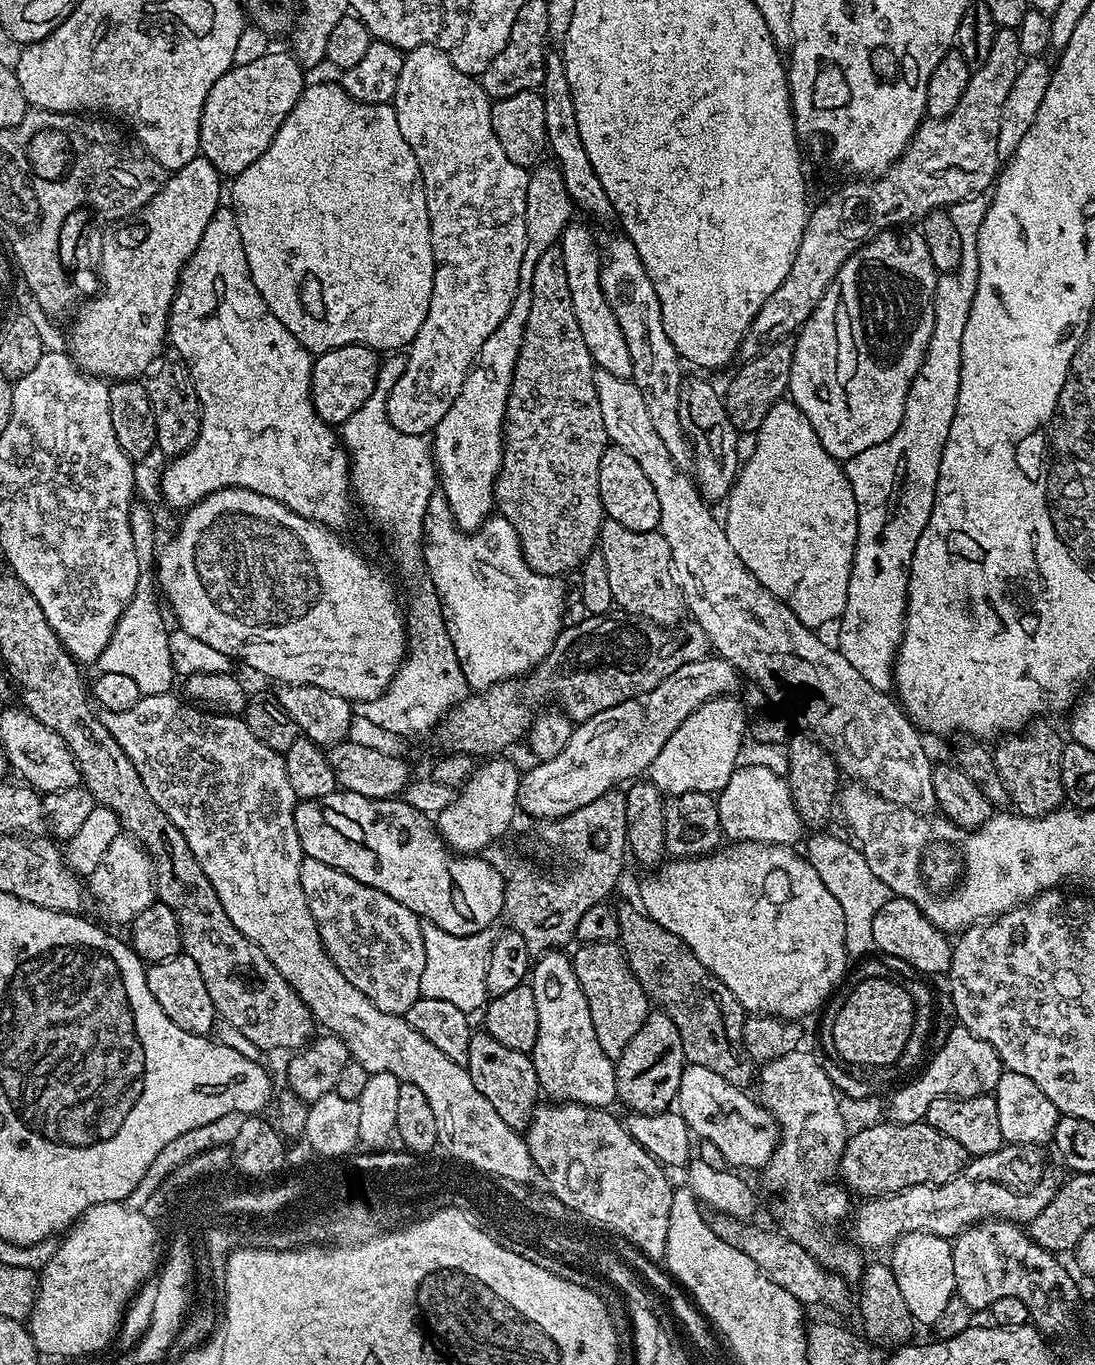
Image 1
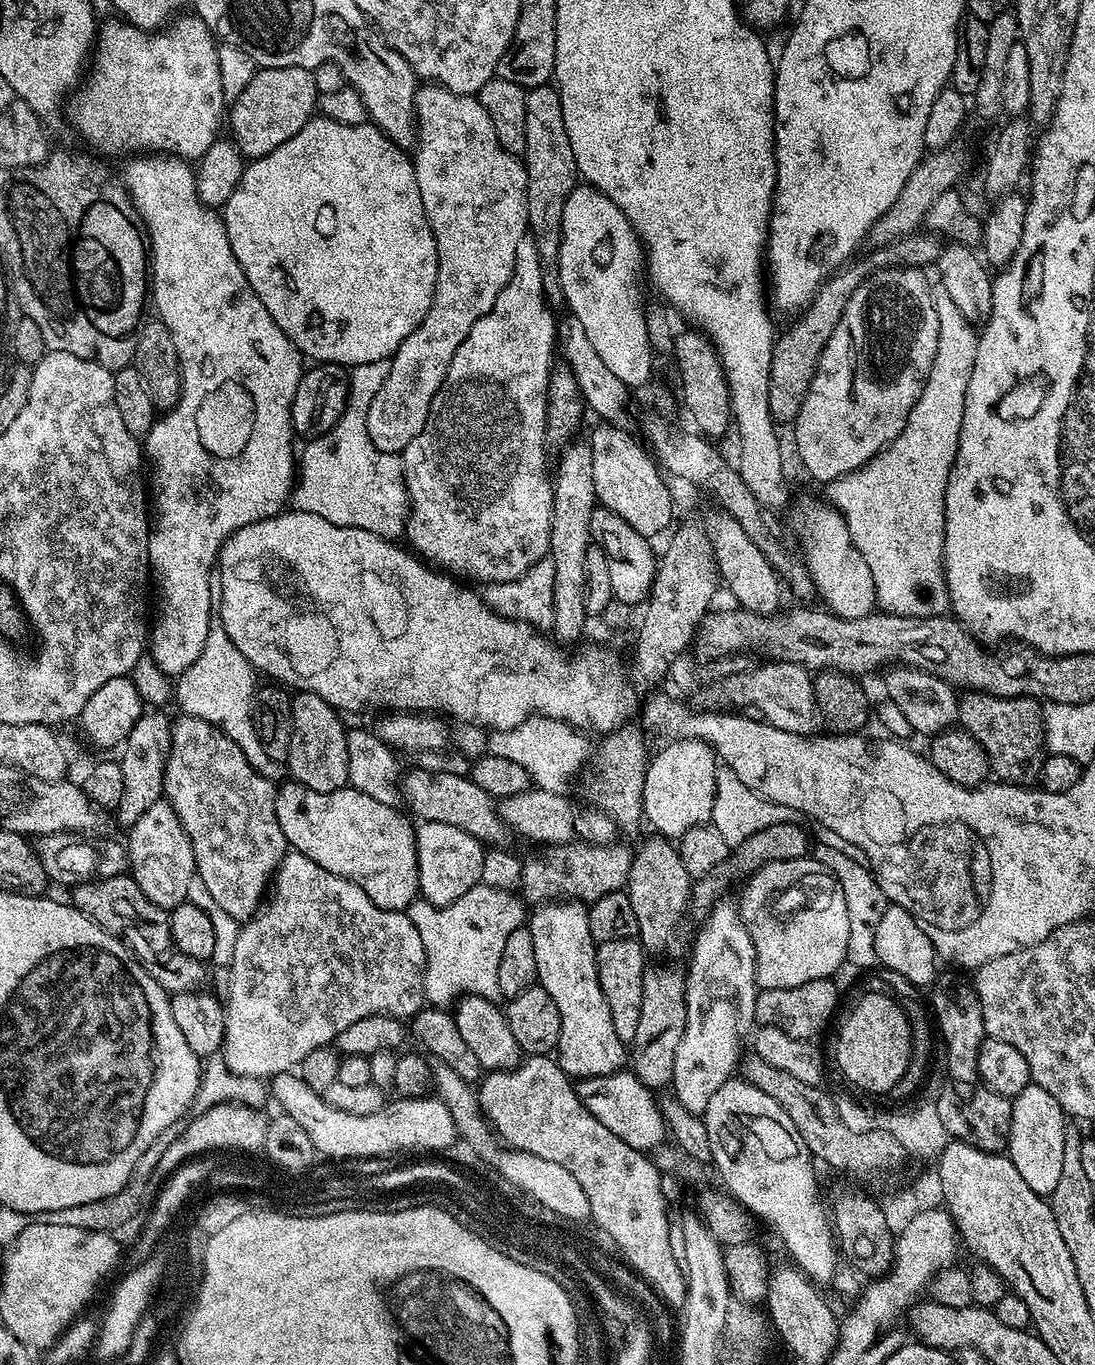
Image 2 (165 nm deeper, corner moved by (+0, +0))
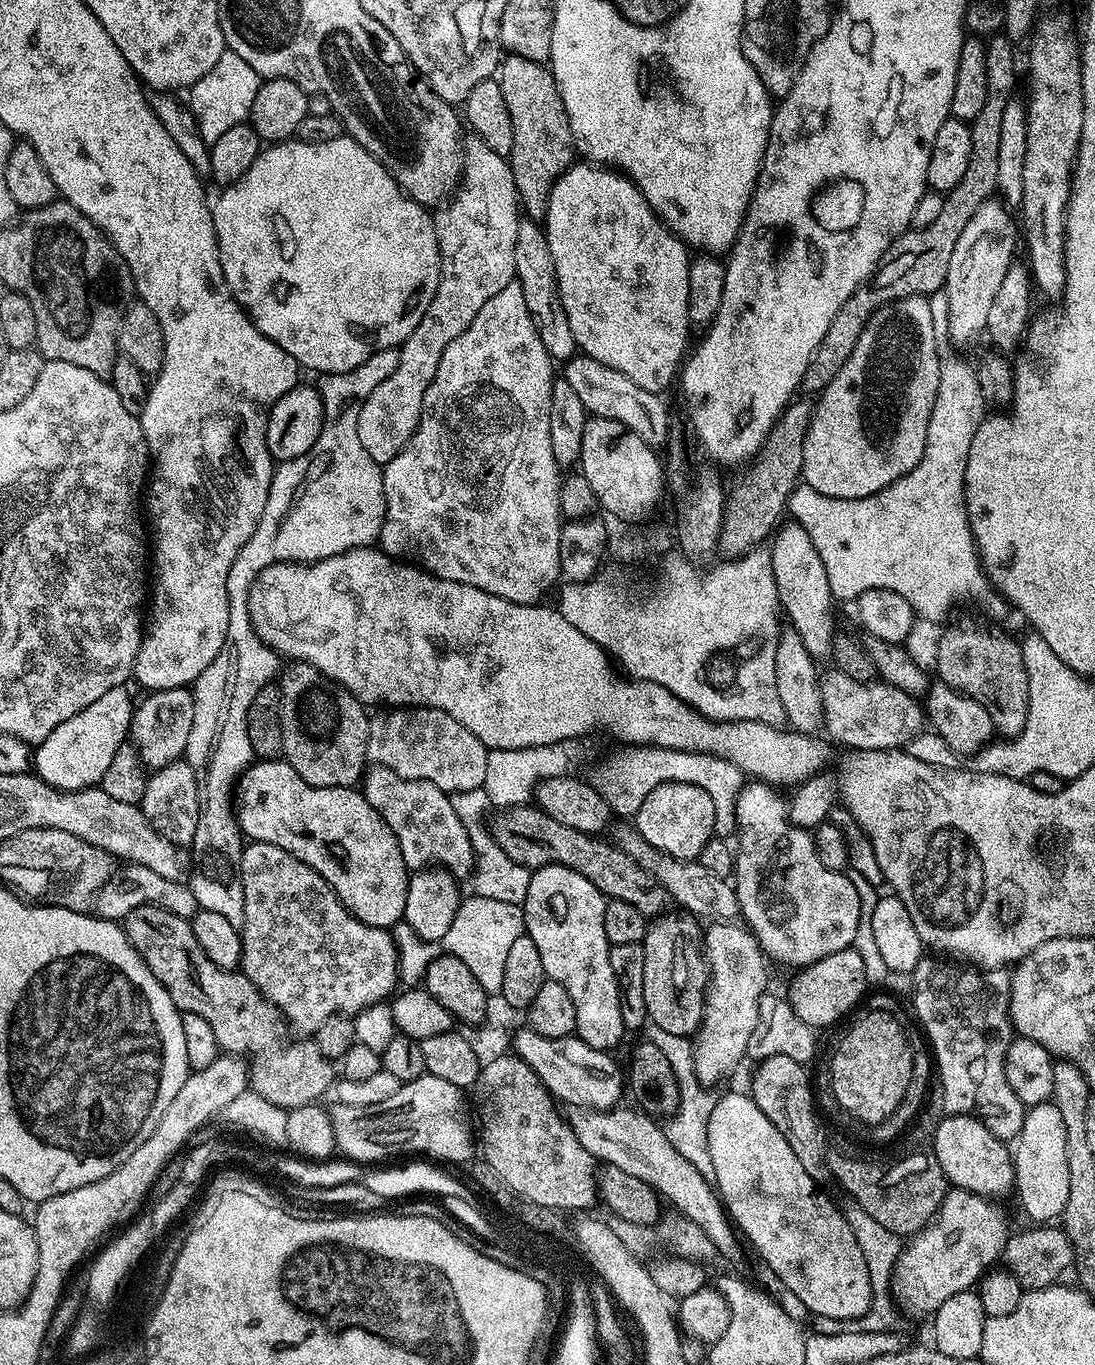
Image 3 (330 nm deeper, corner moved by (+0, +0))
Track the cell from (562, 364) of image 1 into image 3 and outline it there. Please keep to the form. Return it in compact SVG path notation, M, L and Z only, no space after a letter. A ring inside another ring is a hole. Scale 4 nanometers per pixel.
M505 55L500 61L498 79L502 98L506 98L506 110L510 110L510 123L514 125L510 163L520 206L527 219L540 222L548 213L554 182L574 163L574 145L566 106L552 77L551 67L539 60Z

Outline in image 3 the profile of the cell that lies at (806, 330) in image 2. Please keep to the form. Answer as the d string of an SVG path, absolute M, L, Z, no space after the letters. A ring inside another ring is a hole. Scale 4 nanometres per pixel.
M996 34L986 44L986 78L988 93L986 106L978 113L978 118L970 122L970 162L966 166L966 178L954 186L944 196L944 205L934 222L925 228L912 228L902 233L890 246L890 250L880 261L879 268L872 273L869 283L864 284L838 310L834 322L830 322L830 330L826 330L826 338L812 355L810 366L804 375L803 391L819 394L846 366L846 358L854 354L854 346L858 346L858 338L862 338L862 330L866 330L866 322L884 304L892 304L907 296L931 297L932 292L939 293L946 282L946 270L950 270L950 258L954 254L954 245L966 227L966 222L974 218L978 206L984 201L993 199L998 182L998 141L1002 134L1002 110L1006 110L1006 102L1013 99L1016 88L1016 56L1012 53L1013 41L1003 34Z

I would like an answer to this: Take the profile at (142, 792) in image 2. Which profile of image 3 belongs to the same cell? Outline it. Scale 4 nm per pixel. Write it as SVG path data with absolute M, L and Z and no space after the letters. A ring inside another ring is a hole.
M171 688L161 692L148 692L145 700L135 705L132 713L130 743L142 758L145 769L164 768L170 762L181 759L186 750L186 742L190 738L190 726L194 726L194 698L188 688Z

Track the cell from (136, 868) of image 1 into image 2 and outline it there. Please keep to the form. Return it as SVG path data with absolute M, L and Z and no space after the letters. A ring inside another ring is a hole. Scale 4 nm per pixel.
M164 798L154 802L154 806L150 806L150 810L146 810L146 814L138 818L138 822L131 824L127 832L130 875L142 894L165 910L185 903L194 888L196 859L190 838L172 805Z

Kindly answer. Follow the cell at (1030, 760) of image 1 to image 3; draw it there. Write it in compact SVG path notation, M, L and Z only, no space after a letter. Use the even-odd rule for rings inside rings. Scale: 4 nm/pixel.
M952 628L942 633L936 644L936 672L940 675L937 676L939 683L948 684L986 706L986 714L990 714L993 729L1001 737L1011 738L1022 734L1028 713L1028 671L1017 637L1003 636L1000 632L983 632L980 628Z

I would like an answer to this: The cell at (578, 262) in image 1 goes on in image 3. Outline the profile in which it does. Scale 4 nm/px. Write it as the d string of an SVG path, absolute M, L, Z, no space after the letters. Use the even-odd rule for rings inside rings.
M576 162L567 168L554 182L554 190L550 192L550 206L545 214L542 227L548 235L550 258L554 258L556 285L560 291L560 301L566 310L566 322L570 322L570 331L574 334L577 349L583 355L602 362L602 366L610 366L610 370L618 370L618 374L626 374L630 382L642 386L642 390L667 393L667 388L677 383L678 373L686 359L688 344L688 299L690 298L690 274L688 261L690 259L689 245L685 244L646 202L646 198L638 190L631 178L613 170L608 166L597 166L591 162Z

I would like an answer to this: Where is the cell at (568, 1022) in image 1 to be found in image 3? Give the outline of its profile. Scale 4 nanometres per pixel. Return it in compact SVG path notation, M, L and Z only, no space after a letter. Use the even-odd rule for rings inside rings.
M557 864L535 869L529 878L529 889L522 905L526 934L534 938L542 957L545 977L562 986L574 1001L575 1035L586 1046L608 1052L626 1035L620 1005L620 983L608 957L606 938L606 897L590 878Z

